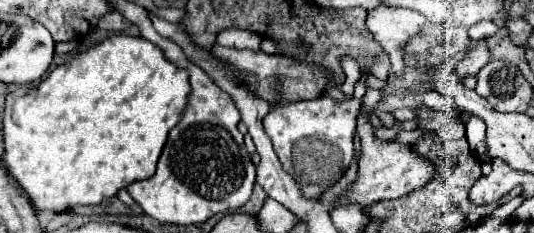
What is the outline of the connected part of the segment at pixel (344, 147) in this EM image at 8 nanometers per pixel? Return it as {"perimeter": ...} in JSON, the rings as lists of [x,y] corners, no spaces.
{"perimeter":[[[360,69],[360,78],[354,85],[354,97],[348,101],[336,101],[330,97],[316,97],[308,101],[296,101],[276,105],[264,117],[264,131],[272,139],[274,151],[280,157],[284,169],[296,179],[306,197],[318,197],[332,187],[354,157],[354,131],[360,113],[360,101],[366,93],[368,73]]]}

